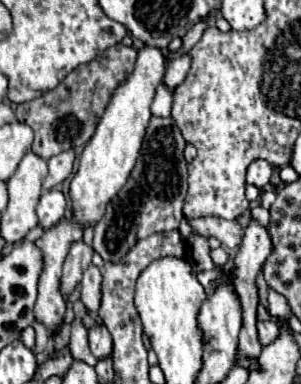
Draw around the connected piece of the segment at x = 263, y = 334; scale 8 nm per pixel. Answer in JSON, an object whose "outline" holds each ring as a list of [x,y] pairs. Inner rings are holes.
{"outline":[[[266,320],[266,322],[258,322],[258,340],[262,346],[270,344],[270,340],[274,340],[274,336],[278,336],[278,324],[274,324],[274,320]]]}

